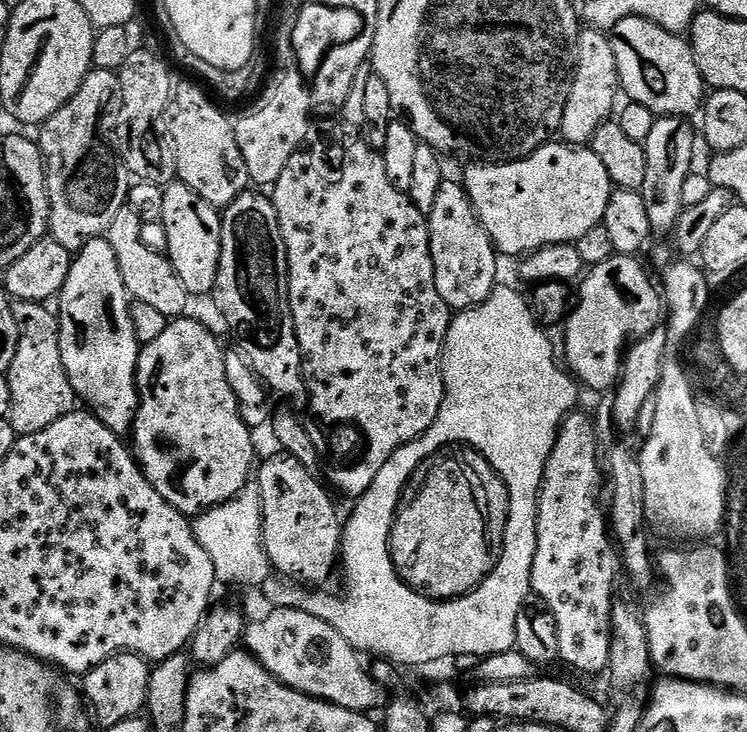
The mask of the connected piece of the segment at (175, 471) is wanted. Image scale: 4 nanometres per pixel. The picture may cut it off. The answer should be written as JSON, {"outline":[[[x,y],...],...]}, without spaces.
{"outline":[[[173,319],[162,330],[162,334],[158,334],[158,338],[154,338],[154,342],[141,347],[140,357],[136,363],[136,394],[138,403],[136,405],[136,417],[132,421],[130,451],[136,457],[136,462],[144,471],[144,477],[150,482],[150,486],[154,486],[154,490],[158,490],[158,494],[162,494],[162,498],[166,498],[166,502],[170,502],[170,506],[174,506],[189,518],[195,518],[200,513],[205,512],[206,509],[212,508],[216,504],[221,504],[223,500],[230,500],[244,491],[249,483],[248,471],[252,468],[252,455],[255,454],[256,448],[252,445],[253,429],[248,428],[246,422],[242,422],[240,411],[238,410],[238,402],[234,398],[234,390],[230,390],[230,382],[226,382],[225,349],[220,349],[220,344],[216,341],[215,334],[206,325],[199,324],[196,320],[188,319]]]}

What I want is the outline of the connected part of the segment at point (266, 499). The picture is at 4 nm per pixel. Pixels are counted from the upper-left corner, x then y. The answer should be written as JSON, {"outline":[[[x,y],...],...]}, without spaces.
{"outline":[[[287,454],[275,455],[261,466],[258,483],[264,550],[269,565],[275,571],[277,568],[281,577],[301,585],[327,585],[324,583],[331,578],[332,571],[337,571],[340,559],[342,516],[340,520],[328,497],[329,489],[308,472],[298,458]]]}

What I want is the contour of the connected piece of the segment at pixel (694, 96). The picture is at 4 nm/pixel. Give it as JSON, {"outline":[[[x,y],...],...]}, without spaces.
{"outline":[[[630,16],[622,18],[610,29],[610,39],[614,50],[614,62],[620,88],[628,95],[633,104],[641,104],[649,108],[657,117],[683,116],[691,117],[691,112],[701,107],[706,96],[706,85],[698,66],[694,62],[691,43],[683,35],[662,30],[654,21],[646,18]]]}

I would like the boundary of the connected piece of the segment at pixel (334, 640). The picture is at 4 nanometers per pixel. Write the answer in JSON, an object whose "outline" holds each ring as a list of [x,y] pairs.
{"outline":[[[272,608],[261,620],[256,620],[253,624],[251,621],[245,627],[242,644],[271,676],[278,678],[280,684],[290,686],[302,694],[365,714],[371,713],[373,711],[371,708],[381,707],[382,689],[371,677],[365,662],[363,664],[360,661],[363,660],[361,653],[352,648],[350,642],[346,642],[346,638],[342,638],[342,634],[334,630],[334,626],[322,622],[322,618],[314,618],[314,614],[306,614],[293,608]]]}

